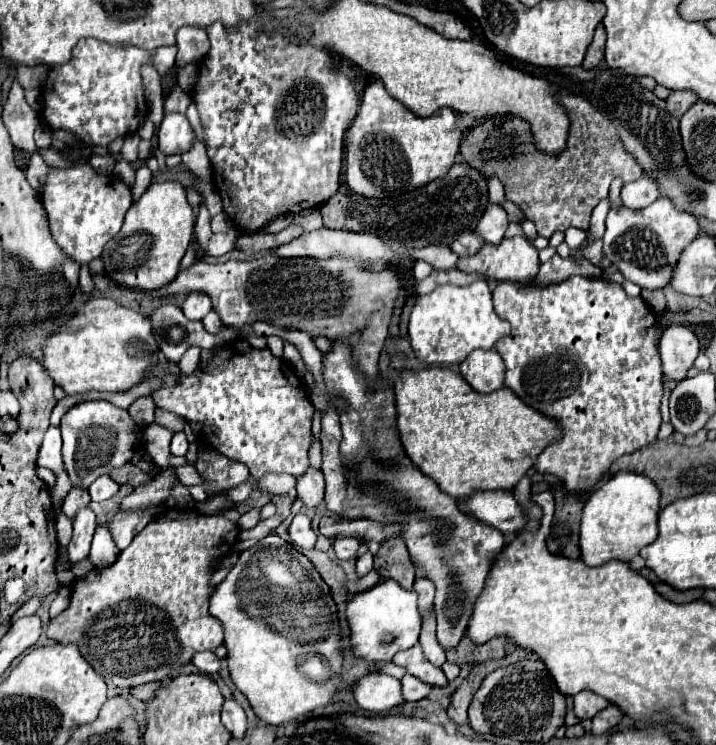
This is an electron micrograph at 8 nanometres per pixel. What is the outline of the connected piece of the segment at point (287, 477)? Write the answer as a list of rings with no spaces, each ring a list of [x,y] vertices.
[[[266,474],[262,478],[262,484],[272,494],[288,494],[296,486],[296,476],[292,476],[292,474]]]

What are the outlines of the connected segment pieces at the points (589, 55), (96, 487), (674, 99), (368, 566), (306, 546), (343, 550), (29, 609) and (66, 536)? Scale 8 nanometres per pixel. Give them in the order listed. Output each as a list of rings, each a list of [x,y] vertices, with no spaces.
[[[600,24],[596,28],[596,34],[594,34],[594,40],[586,52],[586,58],[582,62],[582,68],[584,70],[594,70],[598,68],[602,62],[604,62],[604,44],[606,44],[606,30],[604,26]]]
[[[100,476],[90,484],[88,492],[94,502],[104,502],[104,500],[110,500],[118,492],[118,488],[120,486],[110,476]]]
[[[670,92],[670,96],[666,98],[666,104],[668,104],[668,112],[676,118],[680,118],[694,102],[696,102],[696,94],[694,92]]]
[[[366,552],[366,554],[362,554],[362,556],[358,558],[358,562],[356,562],[356,574],[358,574],[358,578],[362,578],[362,576],[366,576],[370,570],[372,570],[372,554]]]
[[[296,514],[290,528],[288,528],[288,534],[290,534],[290,542],[302,550],[310,550],[314,548],[316,544],[316,534],[310,526],[310,518],[306,514]]]
[[[338,538],[338,540],[334,540],[332,548],[334,548],[334,552],[336,552],[336,556],[338,556],[340,560],[350,560],[350,558],[356,556],[358,544],[360,544],[360,542],[358,542],[356,538]]]
[[[32,598],[32,600],[28,600],[26,604],[22,604],[22,606],[14,612],[14,616],[10,618],[10,624],[16,622],[16,620],[20,620],[20,618],[24,618],[24,616],[32,616],[32,614],[38,610],[40,600],[42,600],[42,598]]]
[[[59,514],[56,517],[56,536],[59,546],[67,547],[72,538],[72,518]]]

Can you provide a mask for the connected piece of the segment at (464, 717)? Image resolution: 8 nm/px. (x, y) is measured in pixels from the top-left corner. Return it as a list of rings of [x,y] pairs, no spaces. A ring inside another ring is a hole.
[[[514,652],[512,656],[502,658],[502,660],[490,660],[490,662],[482,664],[482,668],[480,668],[478,672],[470,672],[470,676],[458,686],[458,690],[452,694],[452,702],[450,702],[450,708],[448,708],[448,716],[450,716],[458,726],[468,724],[468,714],[466,714],[466,712],[468,712],[468,706],[470,706],[470,700],[472,700],[474,692],[480,688],[482,678],[486,678],[488,672],[492,672],[492,670],[496,670],[496,668],[500,668],[500,666],[506,666],[506,664],[516,662],[514,656],[516,656],[516,652]]]

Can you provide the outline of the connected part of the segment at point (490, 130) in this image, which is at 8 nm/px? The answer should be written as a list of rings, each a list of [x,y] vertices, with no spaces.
[[[558,96],[558,100],[562,102],[562,106],[566,106],[570,122],[572,122],[570,134],[568,134],[568,146],[558,156],[540,154],[532,146],[528,122],[524,122],[522,118],[512,118],[512,116],[484,120],[480,126],[474,126],[472,130],[468,130],[464,134],[464,140],[460,146],[460,154],[466,158],[466,162],[472,168],[478,168],[484,176],[496,174],[500,178],[500,182],[504,184],[506,198],[512,200],[516,206],[520,206],[524,216],[534,220],[538,234],[542,234],[546,238],[550,238],[556,230],[564,232],[570,226],[588,232],[592,210],[600,200],[604,200],[608,196],[610,182],[616,176],[620,176],[624,182],[638,180],[642,176],[640,164],[636,162],[636,158],[630,152],[626,152],[624,144],[618,138],[616,128],[610,124],[610,120],[604,114],[600,114],[586,98],[580,98],[580,96]]]

